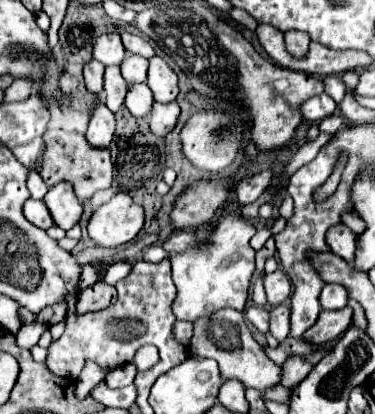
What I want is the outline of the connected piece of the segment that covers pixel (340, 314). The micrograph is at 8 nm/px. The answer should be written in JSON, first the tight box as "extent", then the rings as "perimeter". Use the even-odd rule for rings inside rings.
{"extent":[302,306,352,344],"perimeter":[[[350,306],[340,310],[322,310],[316,324],[310,326],[302,338],[312,344],[326,344],[330,340],[336,340],[340,334],[344,334],[350,324],[352,324]]]}

